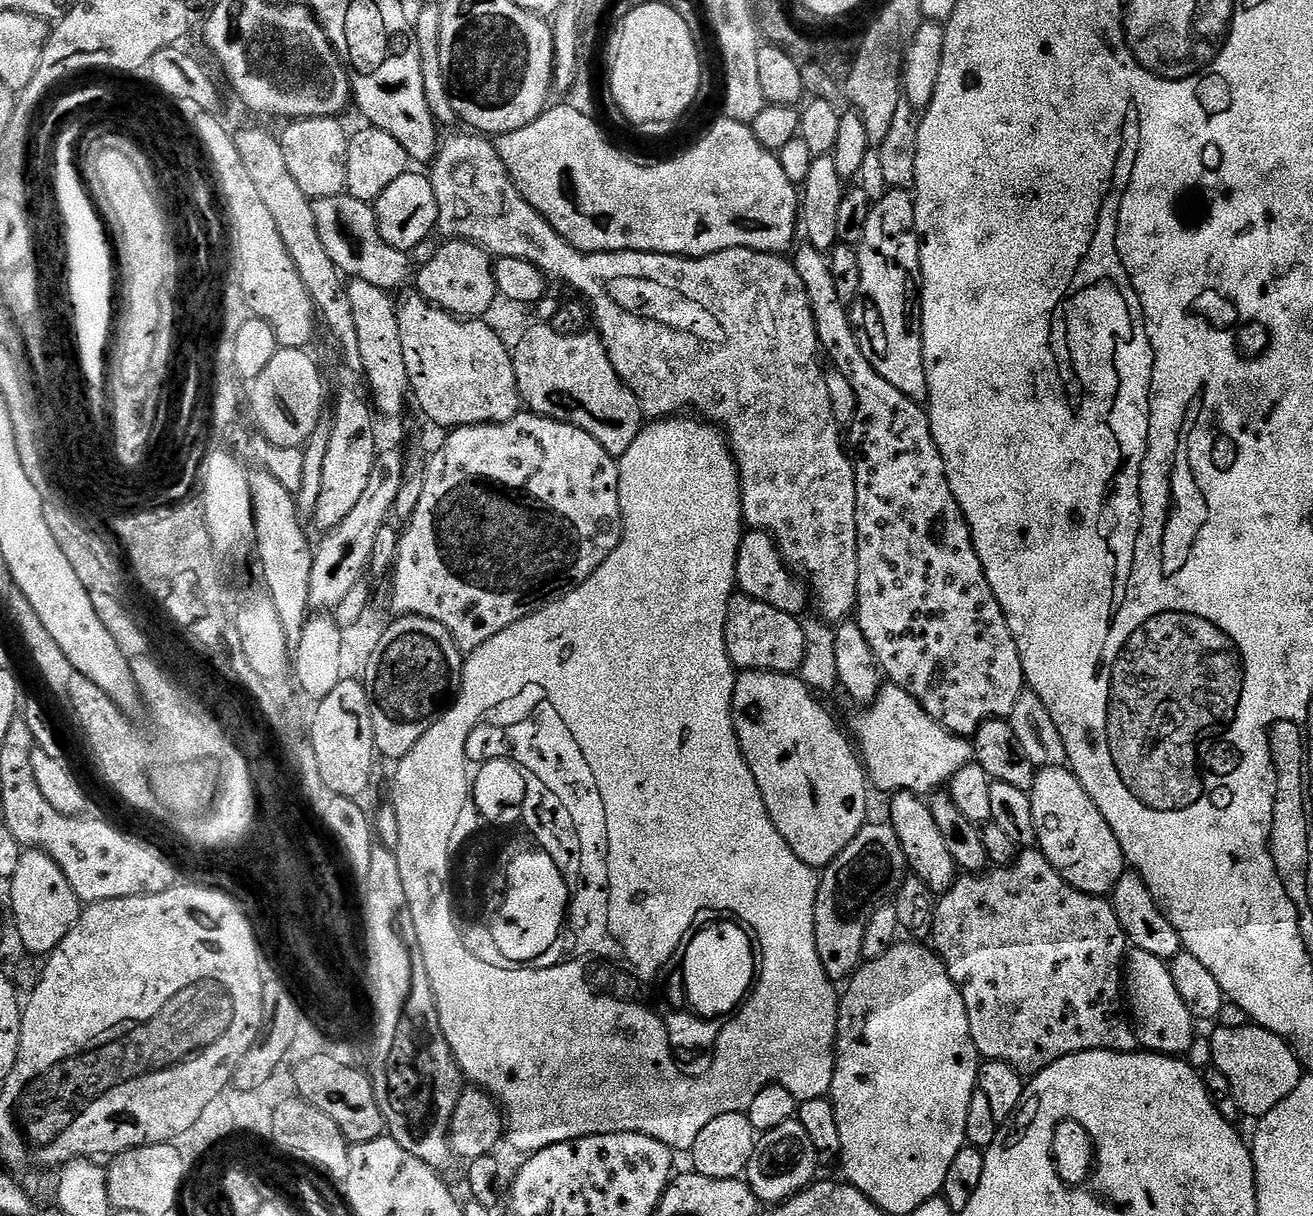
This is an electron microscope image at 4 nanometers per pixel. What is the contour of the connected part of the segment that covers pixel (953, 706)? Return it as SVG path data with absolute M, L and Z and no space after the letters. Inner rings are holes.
M801 243L795 249L794 263L798 270L798 278L802 278L802 286L806 286L806 294L810 298L812 313L816 319L816 333L820 339L821 349L832 355L832 360L840 364L852 392L856 395L856 413L852 416L852 444L856 447L854 452L854 467L856 469L856 521L858 522L858 594L856 595L856 611L854 623L860 627L862 634L866 634L866 642L870 646L877 665L891 683L897 684L906 693L913 696L926 714L936 723L940 723L947 731L956 736L967 738L975 737L978 729L988 720L1008 720L1012 715L1018 698L1026 690L1022 658L1018 646L1014 642L1014 634L1010 634L1010 626L1002 614L1002 606L994 598L994 590L990 590L990 582L982 570L982 562L976 553L972 541L972 531L963 510L958 506L954 494L950 490L950 482L946 478L946 466L942 462L942 454L932 437L932 427L928 421L927 411L917 401L906 398L902 390L890 386L874 366L870 366L870 358L862 354L860 337L856 330L853 317L850 315L849 305L843 304L838 298L837 283L834 282L834 273L831 262L825 253L819 252L813 244Z

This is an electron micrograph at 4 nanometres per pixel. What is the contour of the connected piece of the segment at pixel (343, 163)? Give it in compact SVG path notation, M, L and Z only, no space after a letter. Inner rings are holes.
M312 118L310 120L293 120L287 125L278 139L282 146L282 154L286 154L286 163L292 175L306 194L315 202L322 198L341 195L347 189L346 174L348 173L348 142L349 129L340 125L339 119Z

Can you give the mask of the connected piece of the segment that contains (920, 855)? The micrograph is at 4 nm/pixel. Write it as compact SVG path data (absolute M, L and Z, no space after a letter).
M898 792L891 797L892 805L888 808L887 819L892 829L898 834L902 850L908 858L911 875L922 878L926 886L930 886L933 894L943 894L955 886L958 879L958 869L950 849L938 830L938 822L934 822L934 814L929 801L923 795L912 792Z

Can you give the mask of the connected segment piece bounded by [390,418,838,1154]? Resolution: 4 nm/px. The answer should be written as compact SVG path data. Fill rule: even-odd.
M669 418L649 423L641 428L638 438L634 438L634 446L619 457L618 463L618 498L624 511L624 533L614 554L610 554L610 558L606 558L606 562L602 562L602 566L598 566L582 586L540 612L522 618L522 622L506 626L502 634L494 634L490 642L482 642L482 646L467 653L464 662L466 675L460 680L458 698L450 704L450 714L434 722L434 726L422 734L422 742L418 742L406 758L398 761L395 765L396 781L392 784L390 805L398 816L398 844L394 851L398 868L402 870L402 884L406 886L414 930L418 932L444 1037L465 1077L498 1101L506 1117L507 1143L512 1143L523 1154L541 1152L544 1148L578 1138L615 1132L653 1136L677 1153L687 1153L694 1146L698 1134L702 1134L702 1129L710 1126L714 1118L722 1118L722 1114L731 1112L747 1113L750 1102L758 1098L766 1086L781 1084L791 1090L798 1102L822 1099L834 1082L836 1072L838 992L832 989L835 988L834 982L826 970L822 970L822 958L818 958L814 938L814 906L820 889L820 876L817 869L802 862L786 838L778 834L778 826L774 826L766 810L762 790L758 790L758 782L754 782L754 774L742 754L732 721L732 699L738 672L726 650L726 628L720 623L728 617L728 603L738 588L738 550L746 531L740 471L736 469L736 460L723 431L696 418ZM690 604L708 604L708 618L700 610L690 610ZM508 772L514 772L526 781L524 798L520 802L524 816L518 816L518 830L511 834L494 834L500 844L510 846L510 859L502 862L500 874L508 874L510 865L517 867L524 880L544 880L544 884L552 888L552 884L556 884L552 876L560 876L560 880L572 876L568 864L592 862L590 916L588 908L576 908L584 920L572 916L572 912L568 912L572 904L564 900L564 920L570 922L562 922L562 926L556 928L542 964L525 974L508 974L506 969L488 968L488 964L480 964L480 960L468 956L468 946L460 945L456 928L452 925L450 853L447 835L441 826L443 819L451 821L462 806L470 804L470 792L476 784L482 784L480 790L484 790L484 786L492 782L492 776ZM536 868L540 868L544 876L536 876ZM580 948L598 950L600 960L592 960L592 966L580 966L580 958L575 956ZM619 952L624 955L624 961L617 968L611 968L612 956Z

